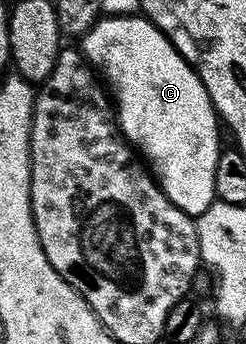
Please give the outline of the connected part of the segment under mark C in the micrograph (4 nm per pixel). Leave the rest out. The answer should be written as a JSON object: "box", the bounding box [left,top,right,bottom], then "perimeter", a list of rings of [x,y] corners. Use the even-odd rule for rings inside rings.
{"box":[81,16,221,214],"perimeter":[[[143,16],[100,17],[95,27],[83,35],[81,49],[92,70],[109,87],[117,111],[117,125],[128,143],[147,157],[146,165],[157,179],[158,188],[174,206],[187,214],[203,214],[205,208],[216,201],[215,169],[221,153],[221,122],[194,68],[175,51],[171,40]]]}

